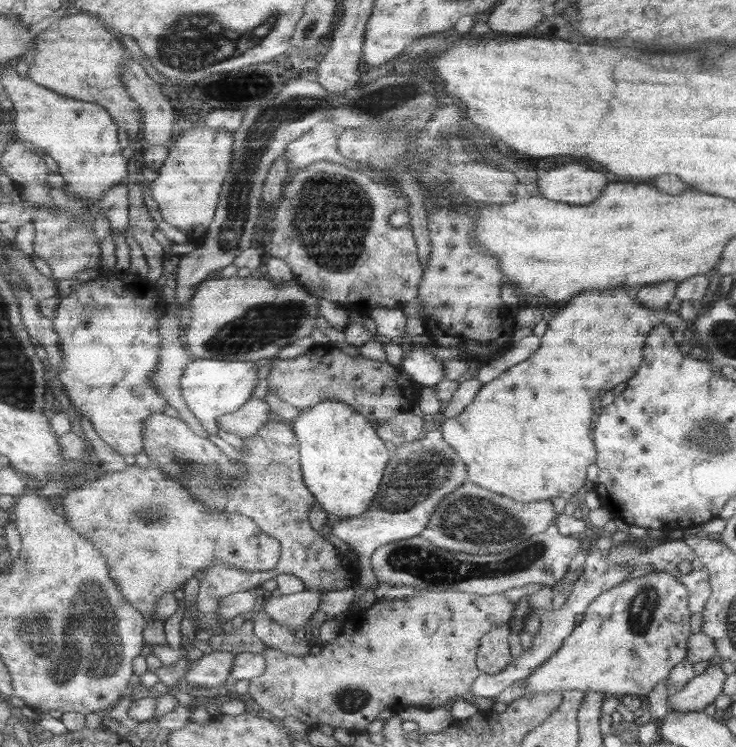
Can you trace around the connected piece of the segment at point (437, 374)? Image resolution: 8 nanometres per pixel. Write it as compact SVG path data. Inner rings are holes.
M419 346L407 353L404 352L400 366L424 387L436 386L446 379L447 375L444 361Z

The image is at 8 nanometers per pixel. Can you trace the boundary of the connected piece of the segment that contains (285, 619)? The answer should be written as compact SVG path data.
M307 589L300 594L288 594L280 597L268 597L263 605L265 611L282 626L288 627L290 630L296 631L306 627L309 631L311 620L320 610L322 599L324 599L324 591Z

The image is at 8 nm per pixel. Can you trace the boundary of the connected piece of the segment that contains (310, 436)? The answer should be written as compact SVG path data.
M333 398L332 400L326 400L314 406L310 410L304 410L303 413L297 418L294 422L294 429L298 433L298 438L301 442L301 457L303 469L305 470L305 481L310 487L310 490L313 490L313 493L316 495L317 502L319 502L326 511L333 517L333 519L350 519L354 516L366 515L370 511L373 502L379 496L381 492L382 483L386 478L386 471L389 465L389 462L393 460L393 455L390 454L386 442L381 437L381 433L378 430L378 424L372 422L366 415L360 414L357 410L354 410L354 407L349 402L342 402L339 398Z

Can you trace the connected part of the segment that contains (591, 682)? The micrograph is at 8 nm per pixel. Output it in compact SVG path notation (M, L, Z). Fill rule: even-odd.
M652 571L641 578L623 581L589 604L562 647L525 679L523 696L574 689L583 693L596 691L603 695L632 694L645 698L659 680L669 678L672 668L685 660L690 621L688 590L674 576Z

